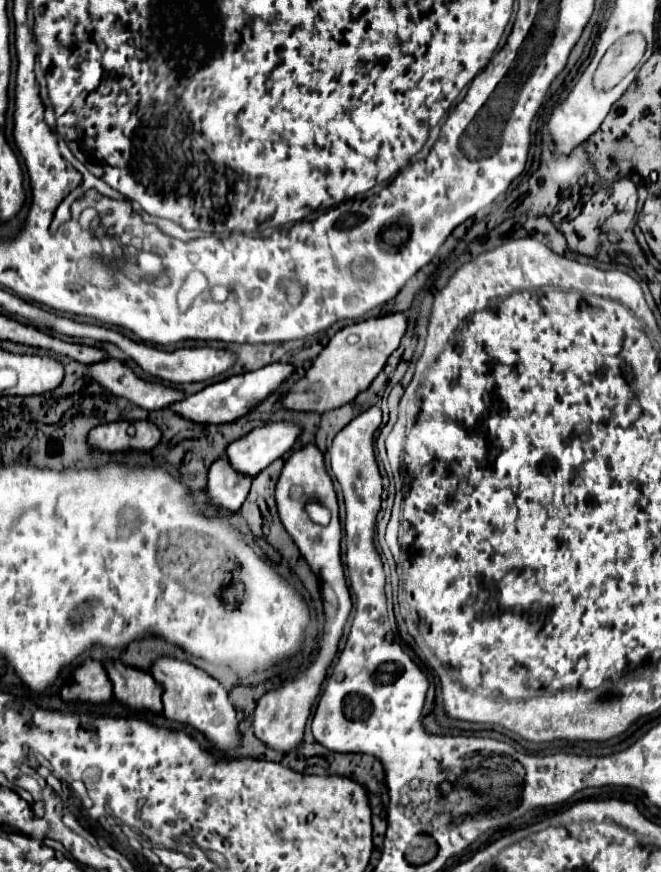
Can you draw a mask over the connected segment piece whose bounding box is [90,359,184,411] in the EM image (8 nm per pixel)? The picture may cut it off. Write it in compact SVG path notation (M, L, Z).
M106 359L104 363L90 365L90 375L114 395L126 397L148 411L164 409L184 399L184 391L144 381L118 359Z

